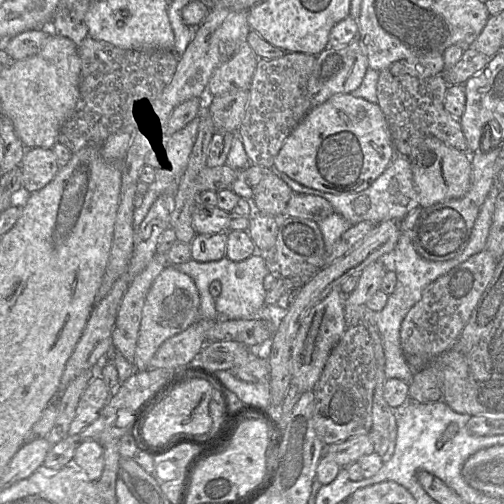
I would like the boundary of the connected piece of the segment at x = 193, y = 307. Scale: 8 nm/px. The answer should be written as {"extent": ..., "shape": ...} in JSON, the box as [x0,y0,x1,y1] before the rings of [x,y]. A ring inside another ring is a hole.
{"extent":[134,264,200,371],"shape":[[[167,264],[150,287],[142,309],[142,319],[134,355],[136,371],[145,371],[159,347],[168,338],[175,336],[200,318],[200,296],[193,279],[178,271],[173,264]]]}

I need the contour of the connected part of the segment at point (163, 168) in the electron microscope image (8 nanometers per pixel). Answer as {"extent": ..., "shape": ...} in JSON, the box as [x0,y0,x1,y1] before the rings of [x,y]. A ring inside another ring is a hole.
{"extent":[134,116,198,231],"shape":[[[197,116],[182,130],[166,137],[165,157],[156,169],[155,178],[143,196],[143,203],[139,208],[134,209],[134,231],[142,223],[159,196],[166,194],[175,197],[180,180],[189,163],[190,154],[198,134],[198,126]]]}

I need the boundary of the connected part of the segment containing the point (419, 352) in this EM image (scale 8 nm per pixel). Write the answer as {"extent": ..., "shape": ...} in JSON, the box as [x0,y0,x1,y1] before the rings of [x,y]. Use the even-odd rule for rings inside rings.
{"extent":[400,250,498,359],"shape":[[[484,250],[429,284],[401,324],[400,344],[405,356],[429,356],[434,359],[452,349],[490,283],[497,264],[498,260]]]}

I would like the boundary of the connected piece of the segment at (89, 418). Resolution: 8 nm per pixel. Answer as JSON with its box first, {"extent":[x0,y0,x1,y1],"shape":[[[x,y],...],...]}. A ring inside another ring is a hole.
{"extent":[68,375,112,436],"shape":[[[95,375],[80,398],[68,435],[79,436],[87,426],[95,421],[112,393],[104,379],[100,375]]]}

